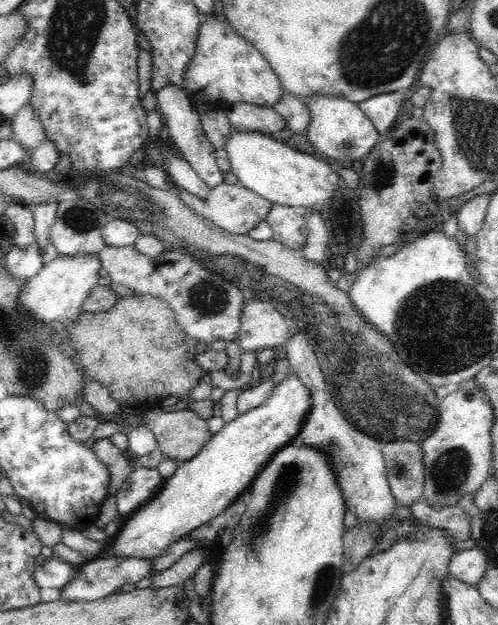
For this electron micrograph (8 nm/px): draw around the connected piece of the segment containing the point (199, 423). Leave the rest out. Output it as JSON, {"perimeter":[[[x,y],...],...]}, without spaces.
{"perimeter":[[[158,407],[138,417],[153,432],[159,451],[174,461],[192,459],[212,438],[207,421],[190,409],[171,412]]]}

